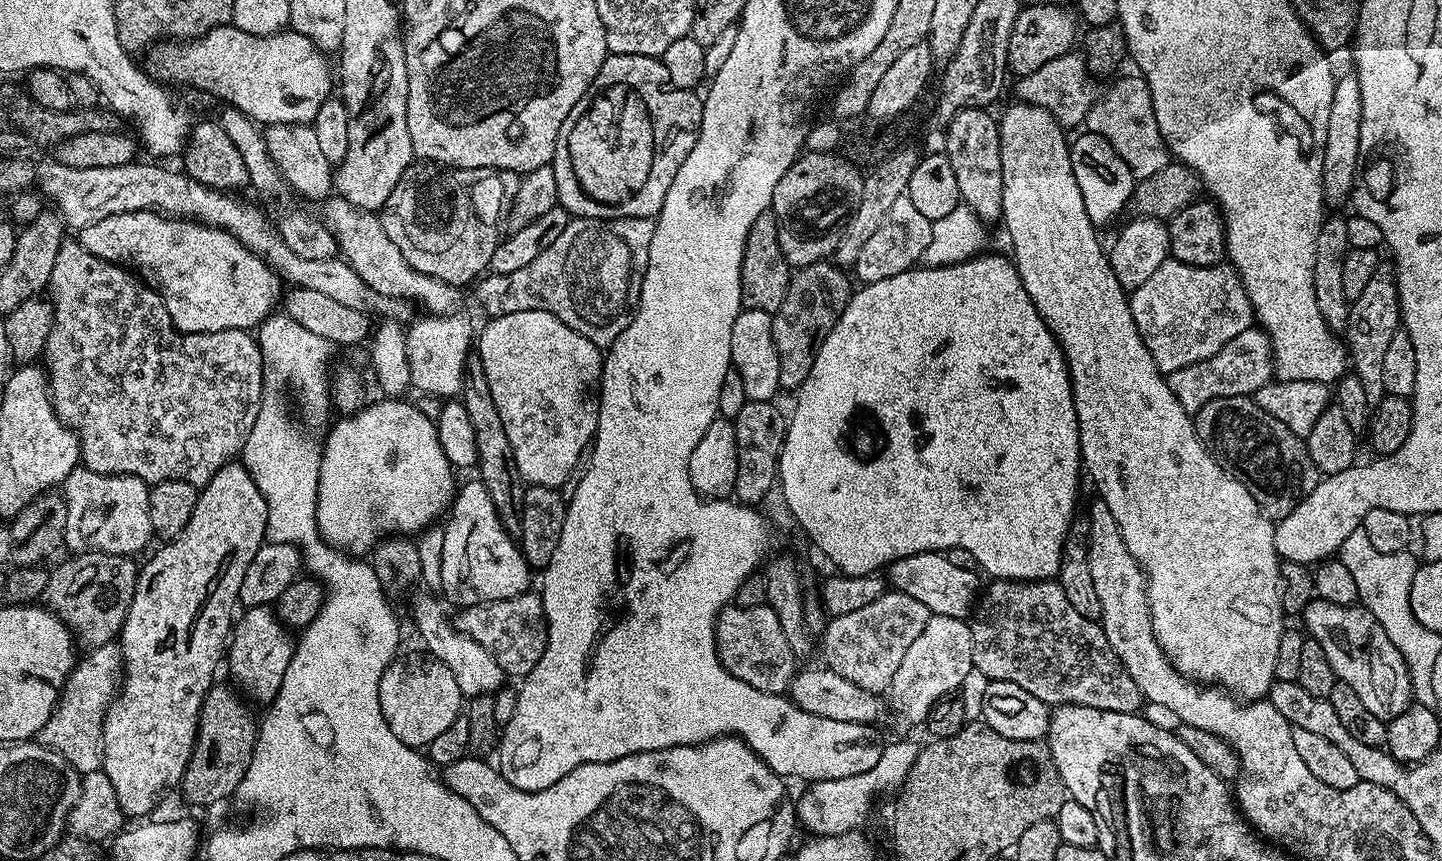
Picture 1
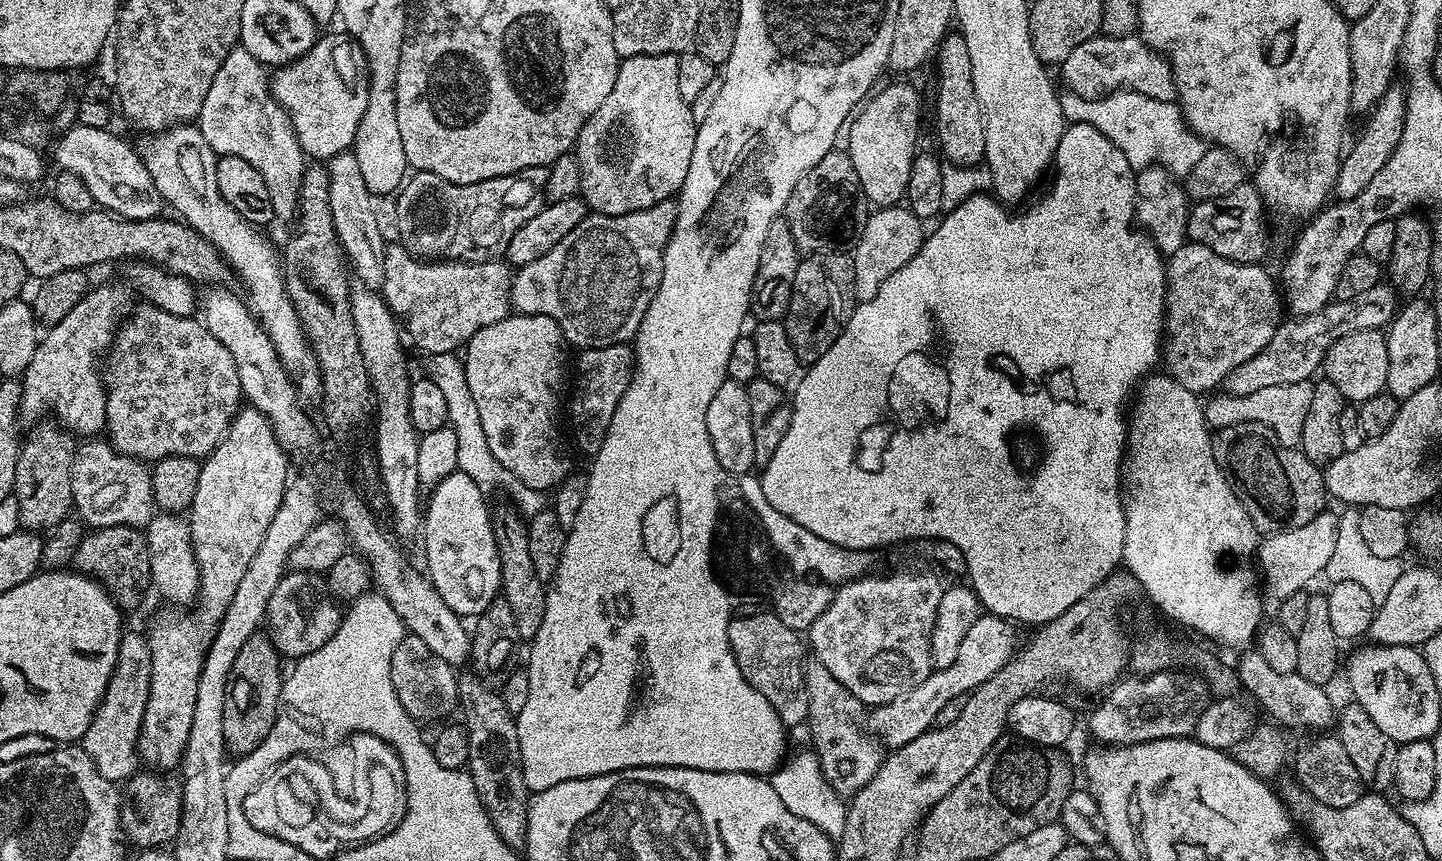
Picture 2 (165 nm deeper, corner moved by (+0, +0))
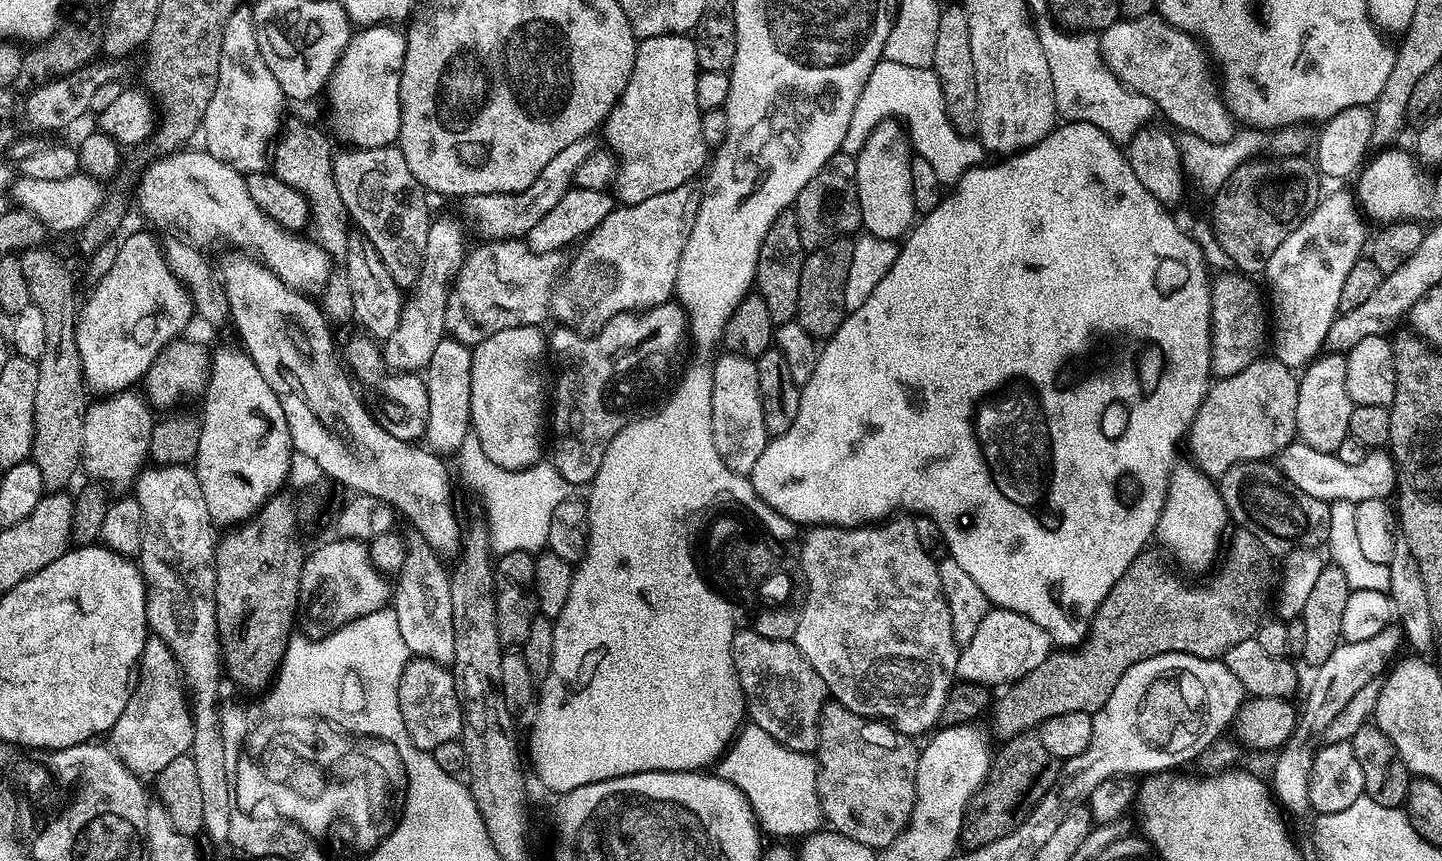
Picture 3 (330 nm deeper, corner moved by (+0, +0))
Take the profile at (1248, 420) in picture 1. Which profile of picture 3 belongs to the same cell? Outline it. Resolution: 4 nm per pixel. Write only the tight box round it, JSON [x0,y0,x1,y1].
[1218,460,1332,554]

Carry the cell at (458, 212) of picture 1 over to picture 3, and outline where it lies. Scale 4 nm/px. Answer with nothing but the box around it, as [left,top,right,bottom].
[459,135,598,242]

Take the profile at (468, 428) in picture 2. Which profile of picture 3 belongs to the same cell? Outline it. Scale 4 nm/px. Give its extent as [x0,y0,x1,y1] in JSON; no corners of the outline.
[456,431,571,556]

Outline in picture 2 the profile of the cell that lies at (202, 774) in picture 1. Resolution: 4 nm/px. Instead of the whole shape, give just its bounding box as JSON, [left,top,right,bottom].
[222,634,282,757]

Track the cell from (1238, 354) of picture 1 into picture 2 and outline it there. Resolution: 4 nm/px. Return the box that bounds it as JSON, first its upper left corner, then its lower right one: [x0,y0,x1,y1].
[1222,282,1397,396]

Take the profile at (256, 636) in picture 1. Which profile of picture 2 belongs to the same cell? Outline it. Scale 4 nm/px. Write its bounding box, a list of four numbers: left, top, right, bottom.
[266,571,342,660]

